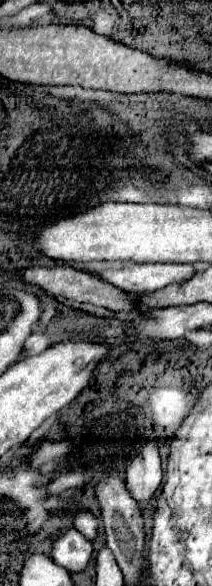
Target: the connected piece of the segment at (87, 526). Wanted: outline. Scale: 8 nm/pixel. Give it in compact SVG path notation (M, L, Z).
M82 509L82 511L78 511L76 513L76 519L74 519L74 527L86 537L86 539L94 539L96 537L96 527L98 527L98 521L96 521L96 517L90 513L90 511L86 511L86 509Z

